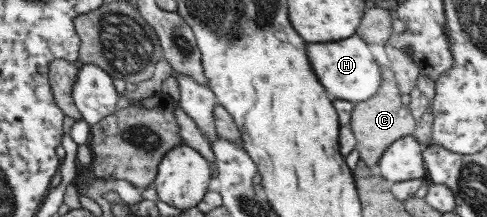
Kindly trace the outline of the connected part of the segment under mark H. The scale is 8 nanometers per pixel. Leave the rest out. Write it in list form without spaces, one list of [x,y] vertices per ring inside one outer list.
[[[355,34],[346,40],[333,41],[327,45],[323,43],[311,45],[311,61],[315,61],[313,63],[315,74],[319,76],[319,81],[333,101],[345,100],[356,104],[369,100],[382,89],[386,73],[375,61],[371,44],[361,34]]]

